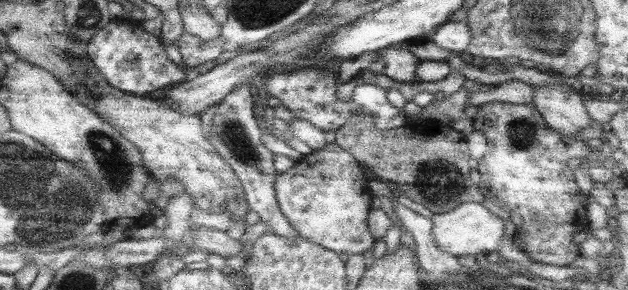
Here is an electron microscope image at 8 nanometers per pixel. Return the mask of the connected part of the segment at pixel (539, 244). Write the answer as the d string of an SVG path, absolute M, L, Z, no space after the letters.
M492 101L478 107L473 130L486 136L487 151L478 161L481 185L522 218L522 227L516 227L514 242L522 247L528 260L552 266L567 266L576 256L581 256L579 245L574 243L574 234L588 229L587 207L582 204L582 192L575 182L574 172L568 166L570 158L597 154L596 145L580 137L564 136L547 127L542 115L532 102L526 104L501 103Z

